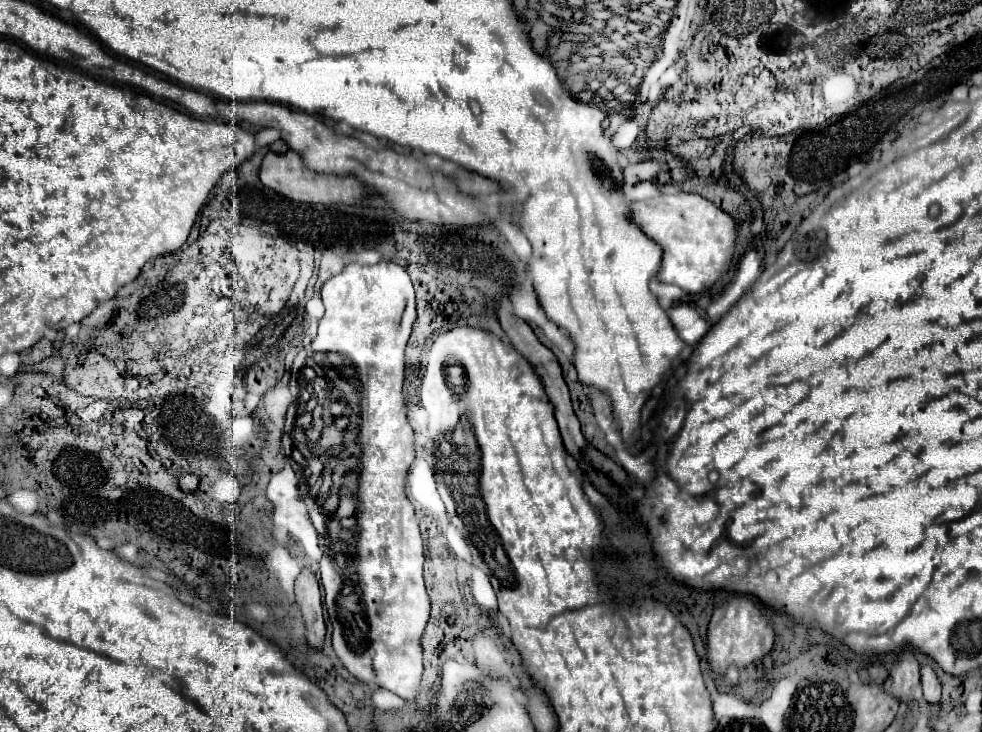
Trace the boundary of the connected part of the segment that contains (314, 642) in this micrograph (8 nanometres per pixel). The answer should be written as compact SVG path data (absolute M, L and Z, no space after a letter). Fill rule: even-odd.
M303 569L295 579L295 597L307 625L307 643L313 649L321 649L321 643L325 639L321 591L319 591L317 577L311 571Z

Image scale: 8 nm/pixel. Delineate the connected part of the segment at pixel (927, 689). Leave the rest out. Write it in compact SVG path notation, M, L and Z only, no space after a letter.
M923 665L921 667L921 683L923 683L923 695L927 703L939 703L941 701L941 683L935 675L935 671L931 669L931 665Z

